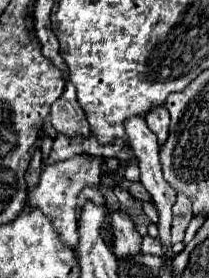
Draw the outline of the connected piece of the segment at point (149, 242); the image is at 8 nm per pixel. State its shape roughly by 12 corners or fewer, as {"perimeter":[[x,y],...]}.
{"perimeter":[[143,237],[141,253],[163,257],[159,237]]}

